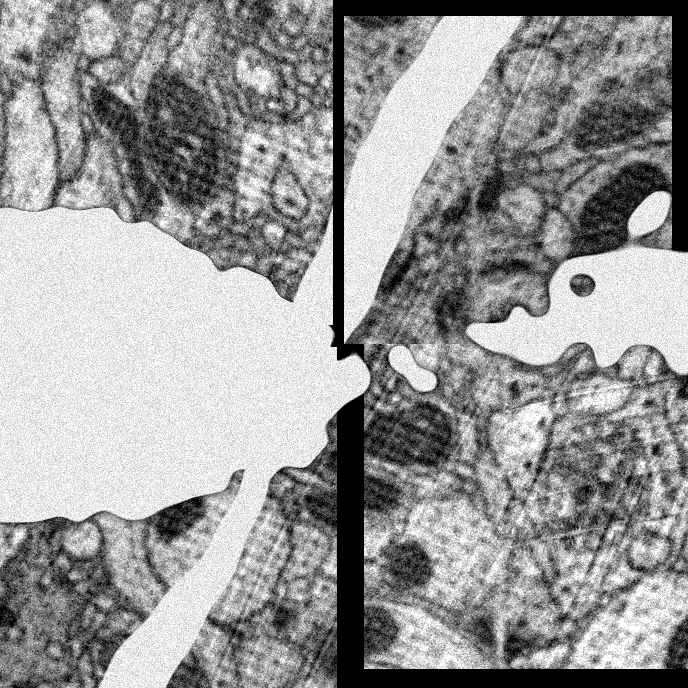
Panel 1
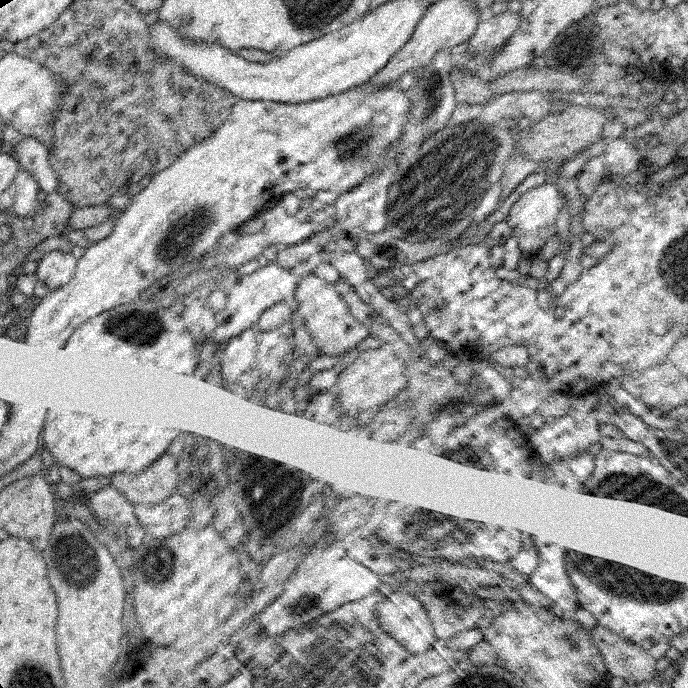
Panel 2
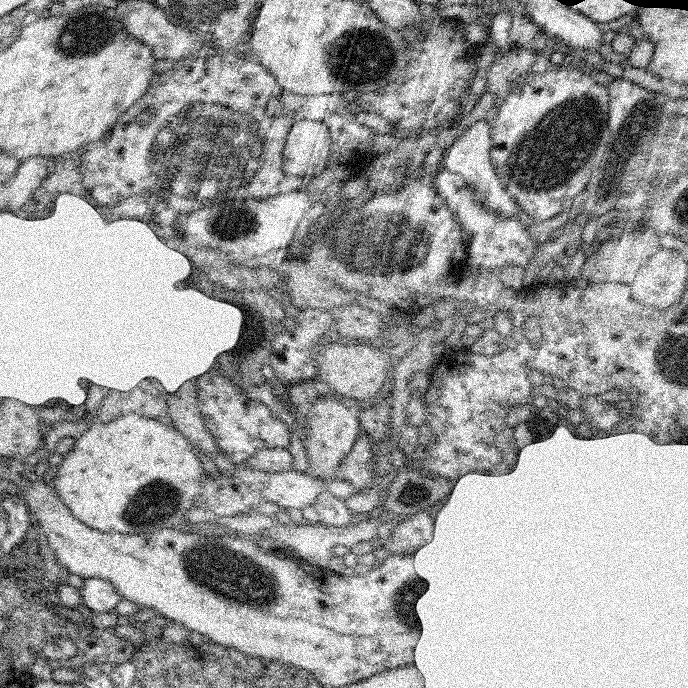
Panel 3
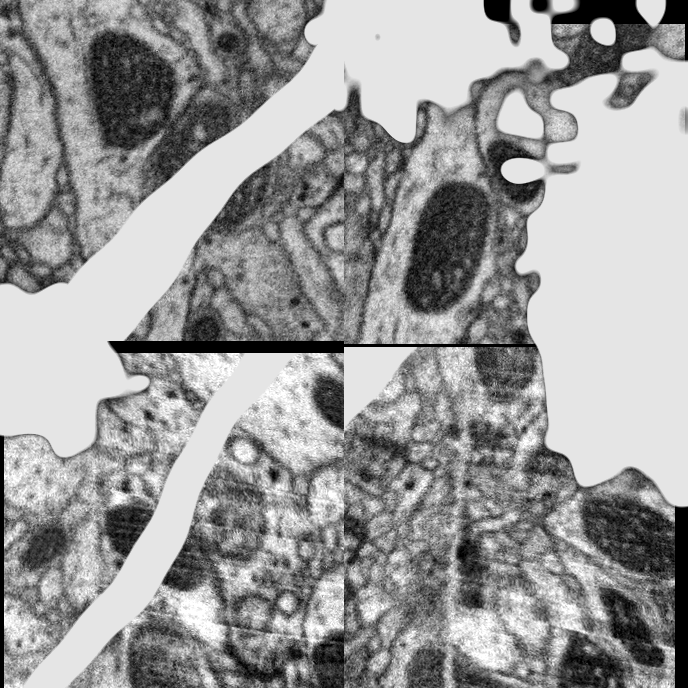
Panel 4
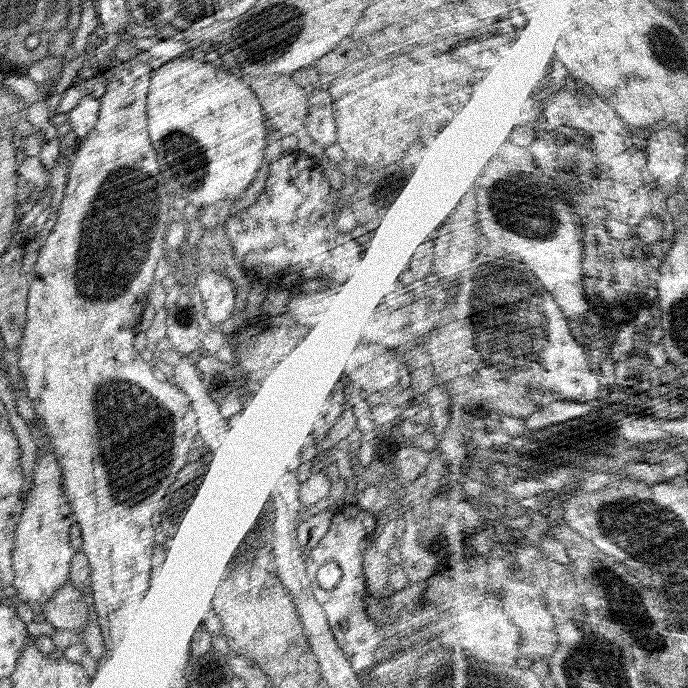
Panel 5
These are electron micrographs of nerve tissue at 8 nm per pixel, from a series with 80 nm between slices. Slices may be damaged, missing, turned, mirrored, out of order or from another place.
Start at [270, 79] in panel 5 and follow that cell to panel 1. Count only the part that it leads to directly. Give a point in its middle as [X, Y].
[310, 546]

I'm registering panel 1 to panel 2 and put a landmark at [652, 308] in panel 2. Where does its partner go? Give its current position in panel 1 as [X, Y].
[397, 51]

